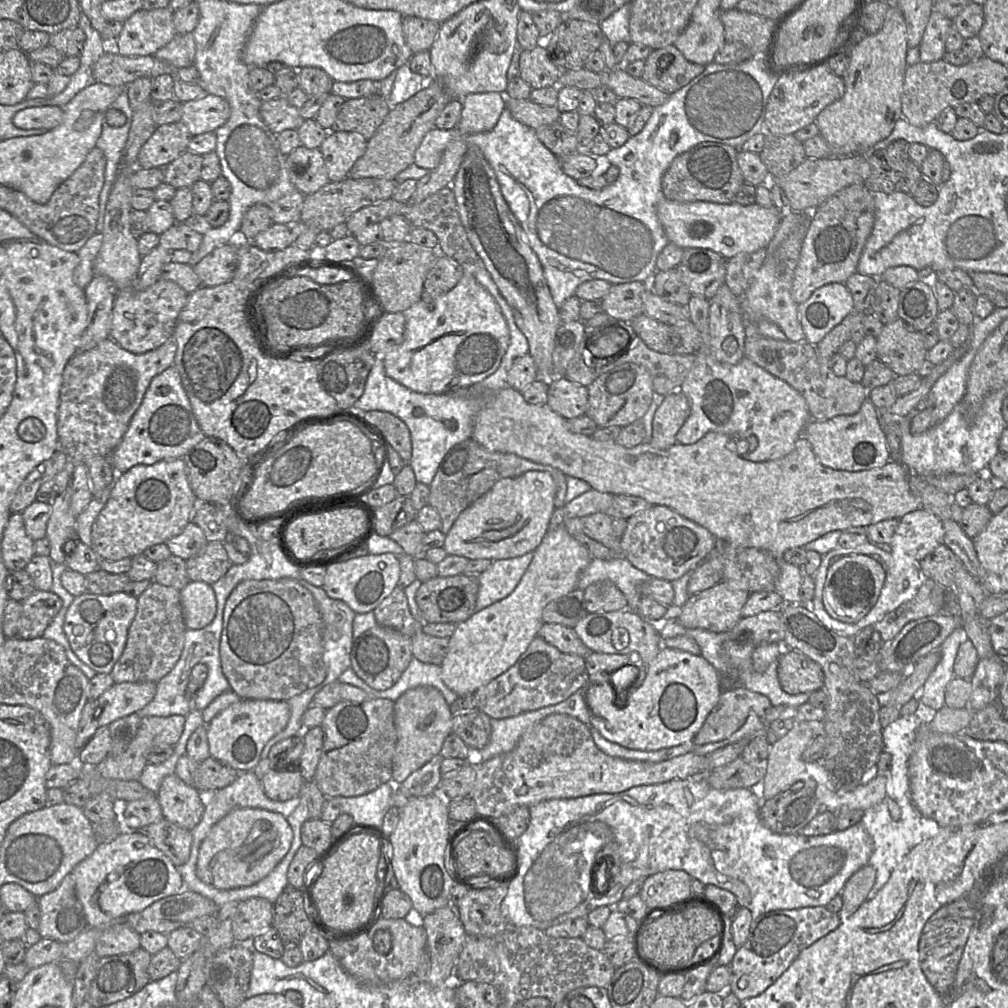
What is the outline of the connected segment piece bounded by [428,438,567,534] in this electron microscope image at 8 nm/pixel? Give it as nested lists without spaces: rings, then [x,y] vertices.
[[[472,438],[452,447],[443,457],[431,484],[429,484],[428,504],[435,508],[441,517],[440,531],[446,534],[460,513],[487,493],[497,481],[503,478],[517,477],[527,471],[549,473],[556,484],[555,507],[562,507],[566,504],[567,476],[559,469],[532,462],[515,454],[490,452]]]

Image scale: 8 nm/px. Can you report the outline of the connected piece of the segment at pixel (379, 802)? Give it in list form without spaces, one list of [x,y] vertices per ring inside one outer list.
[[[384,783],[374,791],[357,797],[334,797],[340,805],[341,813],[353,818],[351,823],[365,823],[382,826],[383,818],[393,807],[392,792],[394,783]]]

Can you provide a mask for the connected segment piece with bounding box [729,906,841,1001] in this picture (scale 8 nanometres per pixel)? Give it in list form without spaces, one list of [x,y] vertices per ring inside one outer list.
[[[826,906],[782,909],[755,916],[745,943],[737,949],[730,964],[732,979],[729,991],[740,1001],[760,995],[804,949],[834,931],[840,923],[840,916]]]

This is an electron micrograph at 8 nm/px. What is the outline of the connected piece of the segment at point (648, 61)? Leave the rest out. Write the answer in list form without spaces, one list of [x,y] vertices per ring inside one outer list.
[[[672,44],[653,50],[645,59],[642,79],[668,93],[674,93],[703,73],[706,66],[688,61]]]

